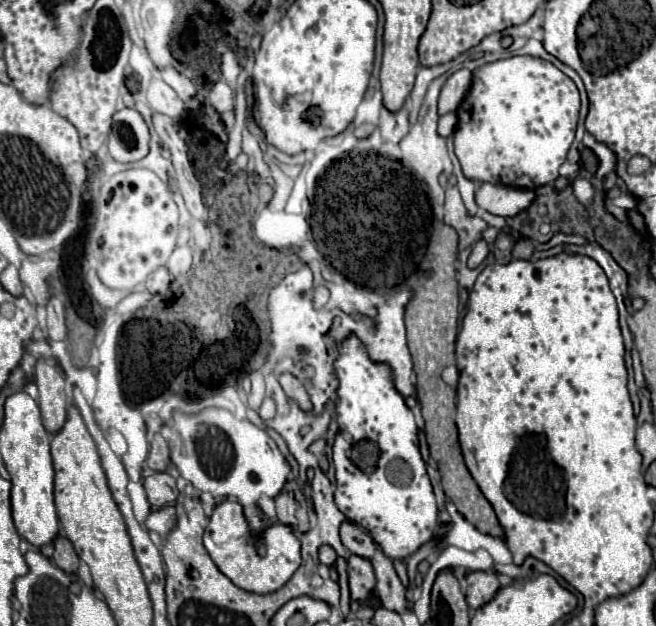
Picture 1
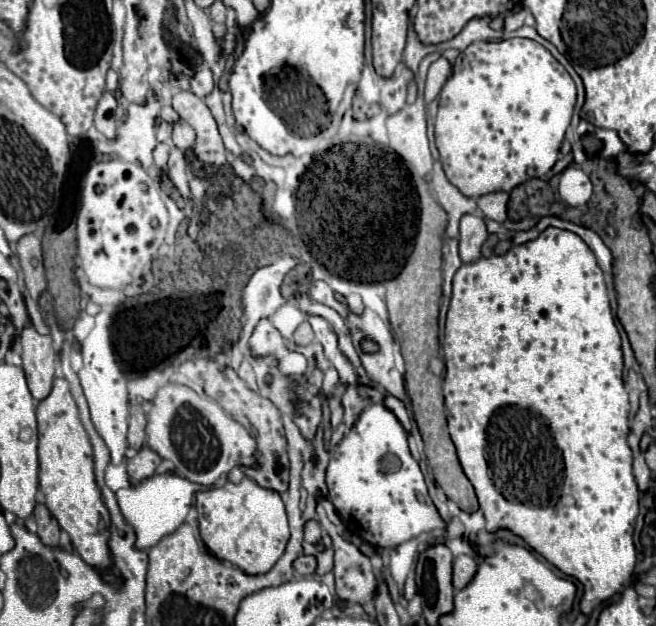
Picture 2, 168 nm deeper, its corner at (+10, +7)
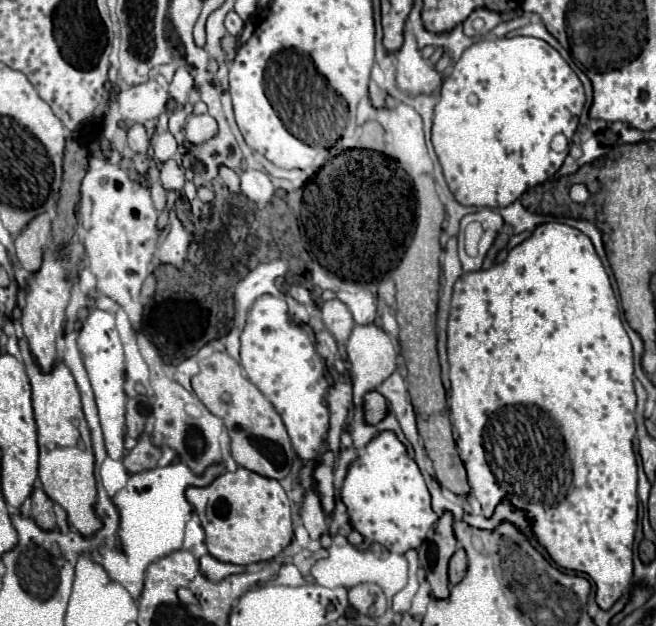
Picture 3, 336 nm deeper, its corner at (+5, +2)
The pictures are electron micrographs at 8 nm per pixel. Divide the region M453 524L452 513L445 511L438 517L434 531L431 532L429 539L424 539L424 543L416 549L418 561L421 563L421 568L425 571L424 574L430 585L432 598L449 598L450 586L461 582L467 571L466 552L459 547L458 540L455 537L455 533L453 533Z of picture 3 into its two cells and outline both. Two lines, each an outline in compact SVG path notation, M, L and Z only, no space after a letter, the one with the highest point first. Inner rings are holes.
M445 511L438 517L429 539L424 539L424 543L416 549L418 561L430 585L432 598L449 598L448 563L459 548L453 533L453 524L452 513Z
M461 547L455 550L448 563L448 581L450 586L457 585L464 579L467 571L466 552Z

